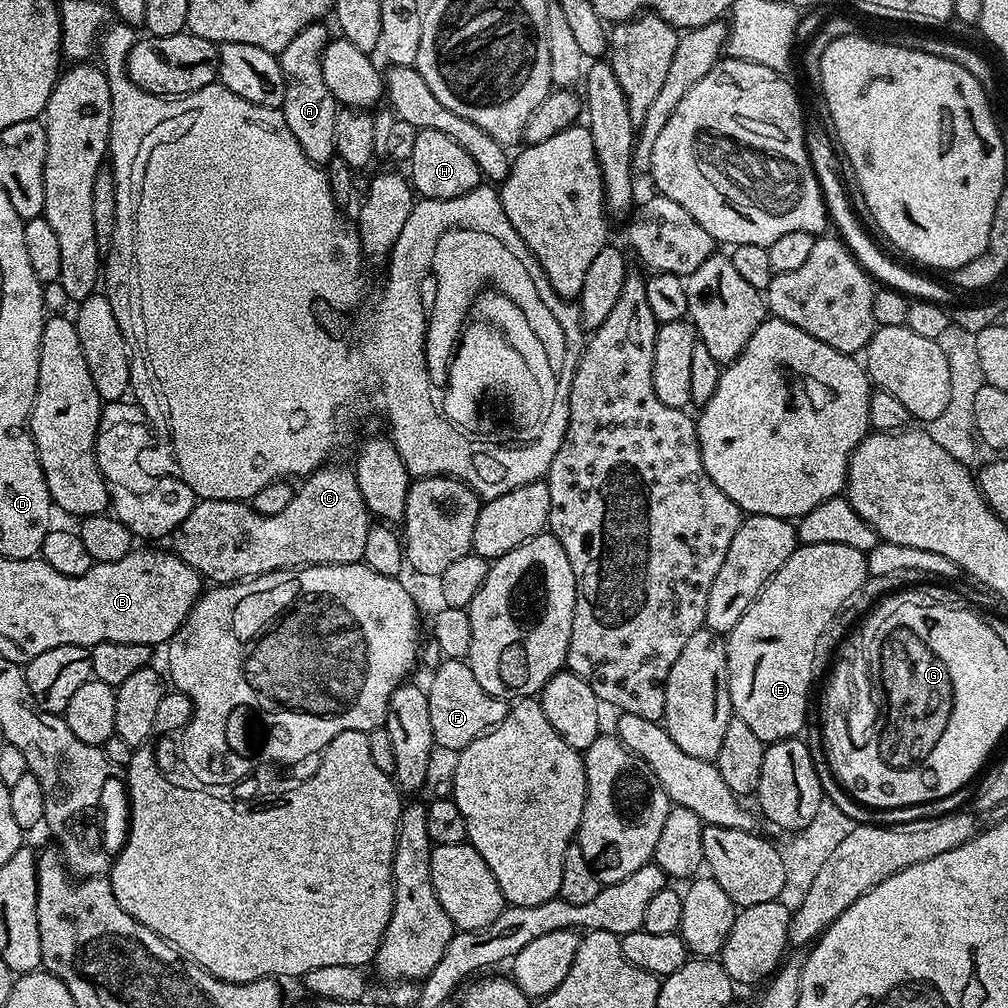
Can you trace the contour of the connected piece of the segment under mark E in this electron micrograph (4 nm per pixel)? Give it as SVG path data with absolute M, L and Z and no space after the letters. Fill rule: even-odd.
M834 542L821 544L800 544L782 562L782 566L764 584L758 598L738 618L738 626L726 633L728 645L728 693L733 713L762 738L764 745L776 744L779 740L799 737L809 719L808 691L814 686L809 675L812 666L814 645L822 630L829 625L842 602L854 590L868 580L868 557L854 550L854 546L842 546Z

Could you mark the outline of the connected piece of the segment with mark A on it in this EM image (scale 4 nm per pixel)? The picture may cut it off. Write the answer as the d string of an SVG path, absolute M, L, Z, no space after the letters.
M317 22L306 26L278 53L282 66L282 78L286 82L283 113L286 126L298 138L298 146L315 164L324 166L336 155L334 142L334 122L338 105L330 94L330 86L326 86L326 78L322 78L322 54L330 39L327 23Z

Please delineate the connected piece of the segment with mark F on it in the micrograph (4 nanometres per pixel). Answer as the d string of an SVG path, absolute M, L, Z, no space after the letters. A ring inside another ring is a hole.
M443 659L431 673L432 681L426 684L429 700L430 723L435 747L459 753L460 749L470 746L491 728L497 728L508 716L510 707L507 699L490 694L478 686L474 670L463 659Z

